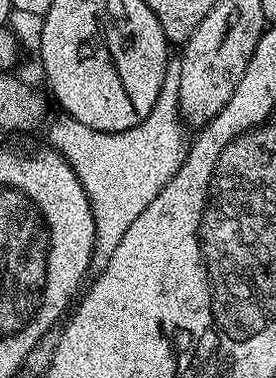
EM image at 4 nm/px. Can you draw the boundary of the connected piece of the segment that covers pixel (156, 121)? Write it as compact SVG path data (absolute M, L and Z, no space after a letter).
M167 66L164 85L160 89L160 97L156 97L156 105L152 105L152 113L148 113L140 125L114 135L80 125L80 121L69 117L49 120L49 146L66 158L90 202L96 225L92 260L95 268L105 267L112 253L116 253L116 245L120 245L124 233L128 233L132 221L136 221L136 217L140 217L140 213L144 213L144 209L156 201L160 189L164 189L168 181L176 177L186 160L188 138L184 120L178 112L179 85L177 66Z

